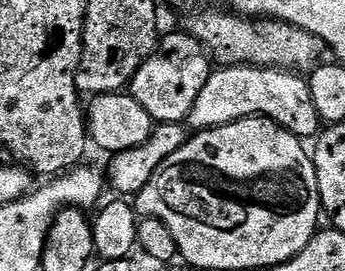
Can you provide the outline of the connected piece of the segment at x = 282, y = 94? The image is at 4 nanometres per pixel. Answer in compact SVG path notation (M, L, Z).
M259 65L214 68L207 83L203 83L203 91L199 91L199 99L195 99L195 105L191 107L187 125L190 130L200 131L230 125L247 117L274 121L300 139L312 138L318 132L319 118L315 111L315 99L311 99L308 80L287 69L263 69Z

